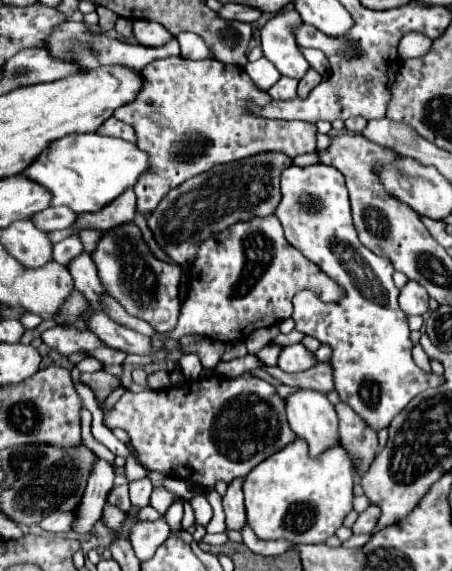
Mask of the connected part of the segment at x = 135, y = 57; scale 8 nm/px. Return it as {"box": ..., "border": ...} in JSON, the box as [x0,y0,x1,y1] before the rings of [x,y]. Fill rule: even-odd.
{"box":[47,23,179,71],"border":[[[63,23],[59,25],[59,29],[55,29],[47,41],[49,51],[55,57],[63,57],[69,61],[75,61],[87,69],[95,69],[95,67],[103,67],[103,65],[121,65],[121,67],[129,67],[131,71],[141,71],[147,63],[155,61],[155,59],[163,59],[163,57],[171,57],[171,55],[179,55],[179,43],[177,39],[171,39],[169,43],[161,45],[161,47],[145,47],[145,45],[133,45],[133,43],[125,43],[119,39],[111,39],[111,37],[103,37],[103,35],[91,35],[91,31],[85,27],[85,23]]]}

